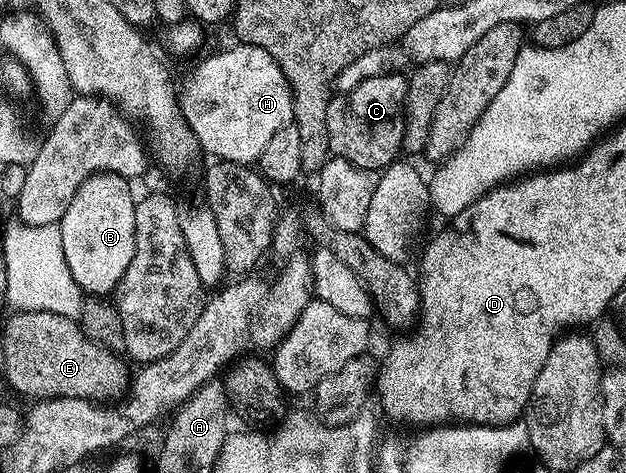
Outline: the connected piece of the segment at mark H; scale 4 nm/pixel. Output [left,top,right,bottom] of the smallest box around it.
[179,42,293,164]

